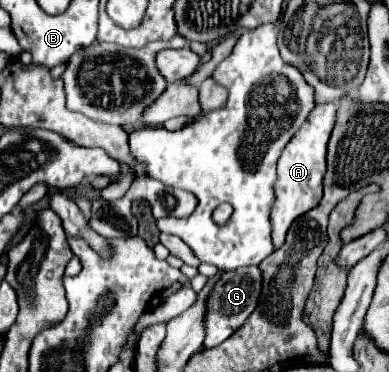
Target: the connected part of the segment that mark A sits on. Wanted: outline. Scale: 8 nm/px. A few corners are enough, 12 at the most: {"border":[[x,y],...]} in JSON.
{"border":[[317,104],[277,162],[273,242],[323,196],[337,104]]}

